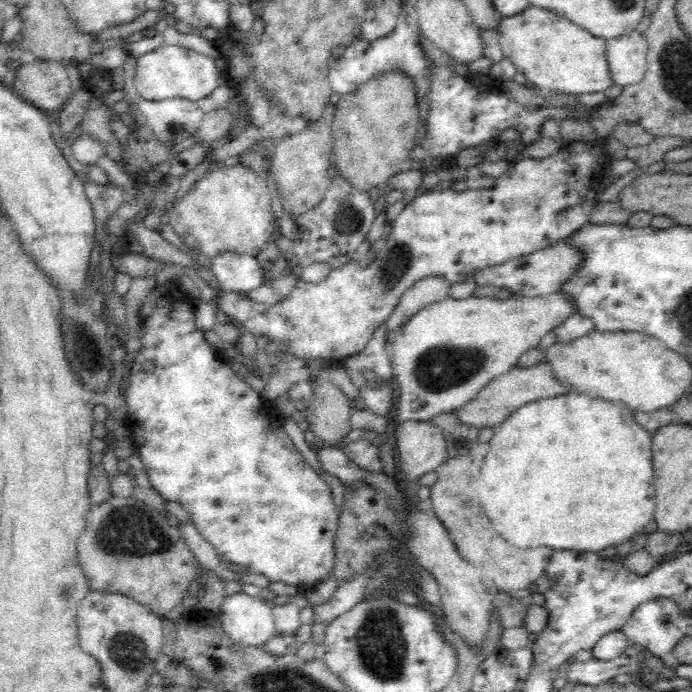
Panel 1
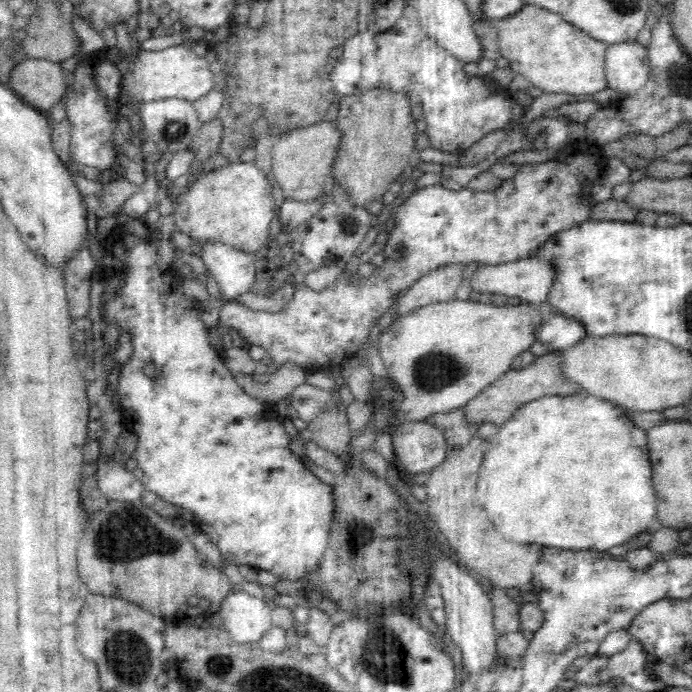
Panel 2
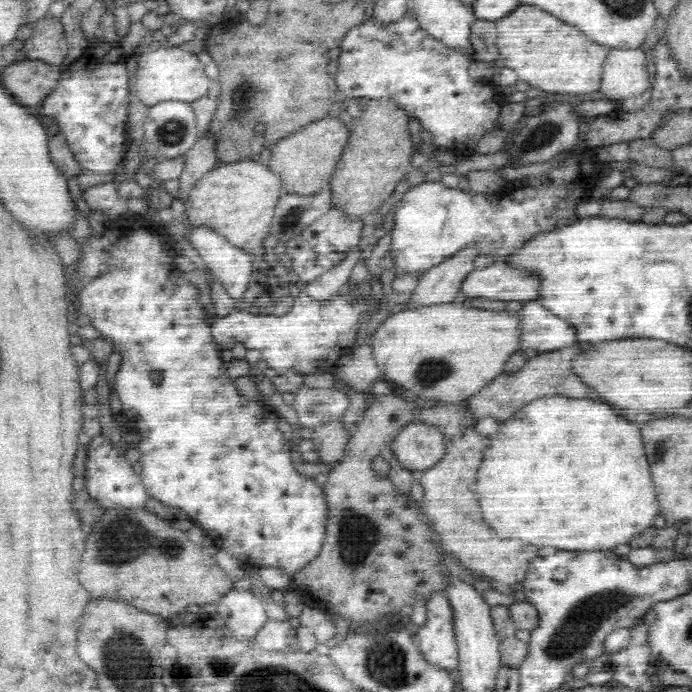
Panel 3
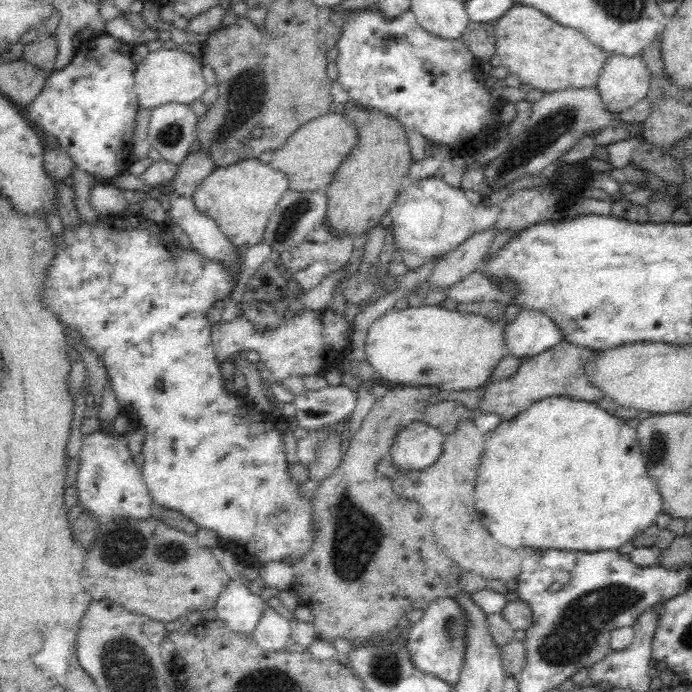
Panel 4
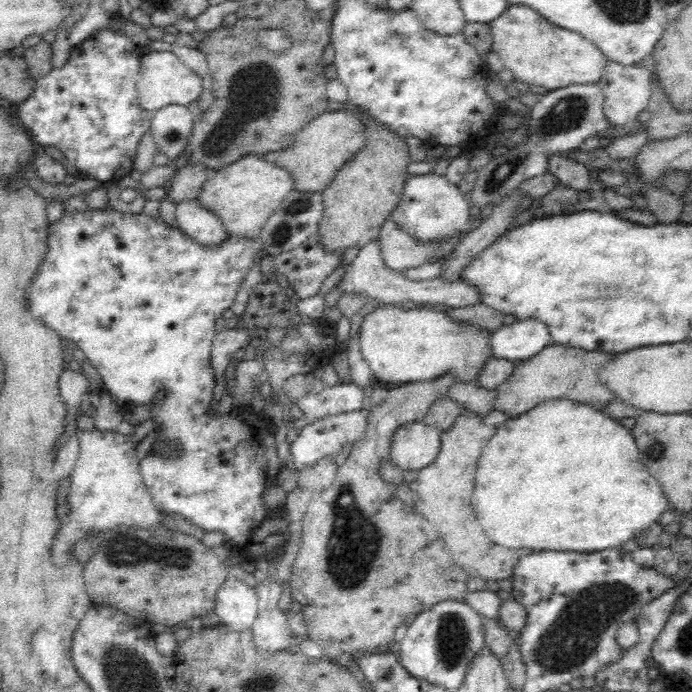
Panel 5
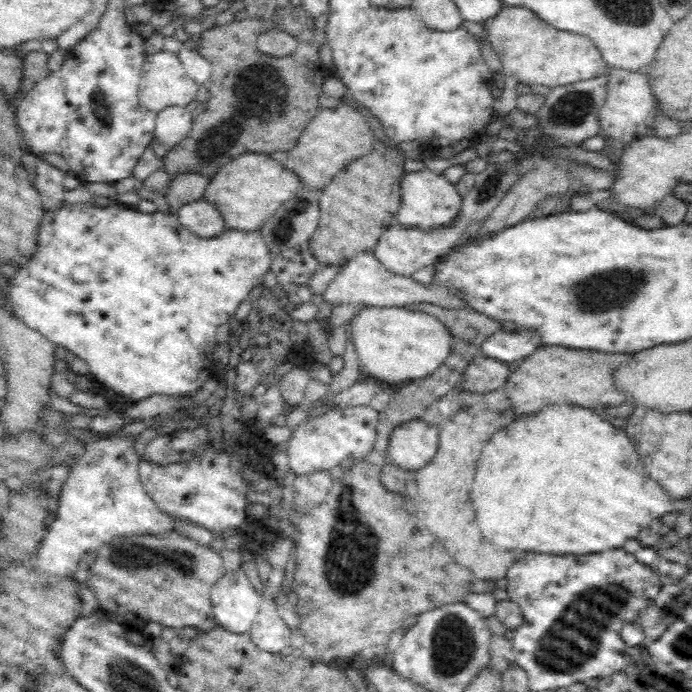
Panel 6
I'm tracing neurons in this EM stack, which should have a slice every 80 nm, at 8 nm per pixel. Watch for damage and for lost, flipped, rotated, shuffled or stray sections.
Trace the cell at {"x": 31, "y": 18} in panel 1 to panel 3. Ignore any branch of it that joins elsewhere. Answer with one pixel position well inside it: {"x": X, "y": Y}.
{"x": 49, "y": 45}

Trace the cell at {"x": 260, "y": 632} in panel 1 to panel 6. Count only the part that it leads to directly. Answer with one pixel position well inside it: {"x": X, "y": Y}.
{"x": 234, "y": 600}

